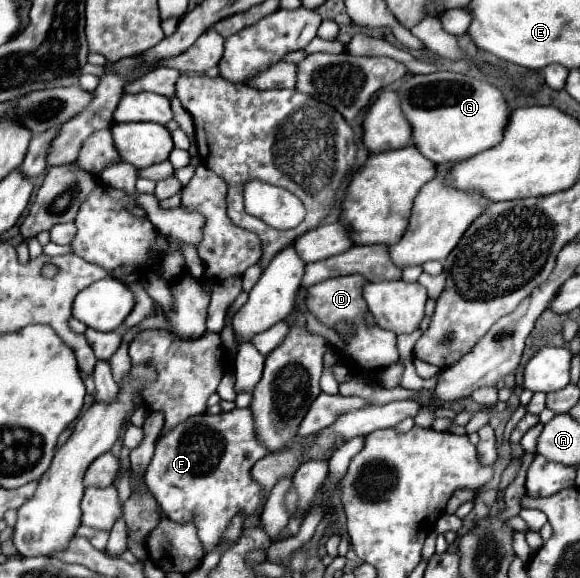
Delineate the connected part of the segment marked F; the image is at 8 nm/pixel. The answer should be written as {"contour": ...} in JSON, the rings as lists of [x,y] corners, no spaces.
{"contour":[[[233,409],[219,415],[203,413],[179,423],[157,441],[143,481],[169,519],[189,521],[191,517],[203,517],[203,523],[195,523],[199,539],[207,551],[213,551],[235,513],[243,511],[249,517],[261,511],[261,487],[251,479],[249,471],[267,453],[253,439],[249,409]]]}

